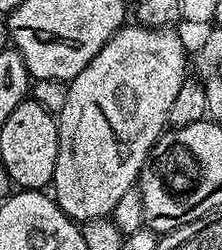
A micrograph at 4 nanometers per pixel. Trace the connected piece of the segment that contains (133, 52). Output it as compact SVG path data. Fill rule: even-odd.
M130 23L121 26L119 31L103 45L98 55L75 76L75 79L69 82L66 104L56 117L57 129L59 131L59 143L58 159L55 160L52 193L59 208L73 221L83 223L92 218L109 216L113 212L118 201L122 199L122 195L135 186L140 175L141 167L143 167L153 146L156 145L157 139L165 132L168 125L170 106L174 103L175 96L178 95L179 88L182 87L182 83L188 75L188 73L186 73L186 51L184 49L184 43L176 31L177 30L171 28L146 28L138 23Z

